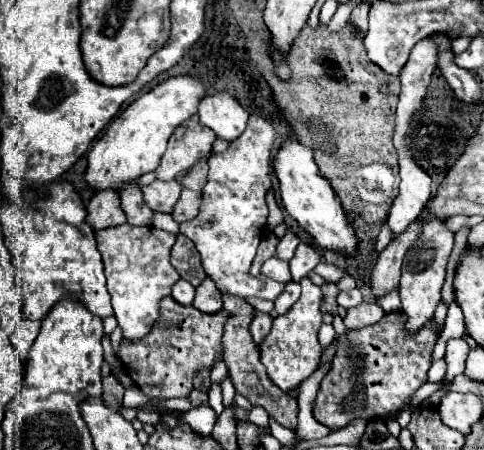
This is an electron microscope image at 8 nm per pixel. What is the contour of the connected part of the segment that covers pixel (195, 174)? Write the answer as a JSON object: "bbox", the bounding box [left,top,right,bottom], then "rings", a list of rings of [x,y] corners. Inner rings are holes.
{"bbox":[180,159,208,193],"rings":[[[200,159],[198,163],[192,165],[188,175],[180,183],[182,183],[182,187],[188,187],[188,189],[200,193],[202,187],[206,185],[206,179],[208,179],[206,175],[208,175],[208,163],[206,163],[206,159]]]}

